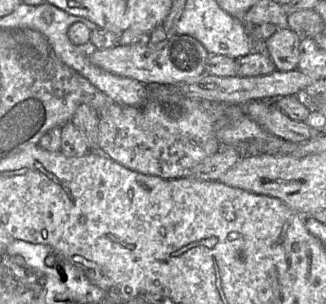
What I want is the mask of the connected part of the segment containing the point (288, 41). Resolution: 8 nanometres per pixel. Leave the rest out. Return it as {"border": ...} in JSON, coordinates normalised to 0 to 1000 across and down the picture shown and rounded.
{"border":[[[890,92],[850,95],[810,141],[807,161],[862,237],[911,227],[923,122]]]}

